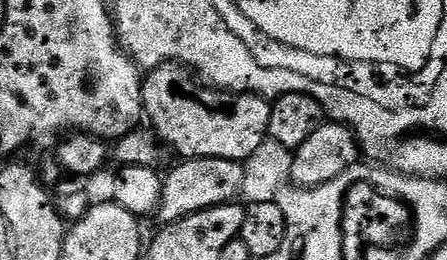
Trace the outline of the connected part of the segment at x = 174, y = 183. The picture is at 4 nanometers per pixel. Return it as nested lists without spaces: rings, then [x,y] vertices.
[[[193,157],[179,163],[163,180],[163,195],[156,212],[157,219],[163,224],[176,222],[210,207],[233,204],[241,198],[245,179],[241,162],[217,157]]]

